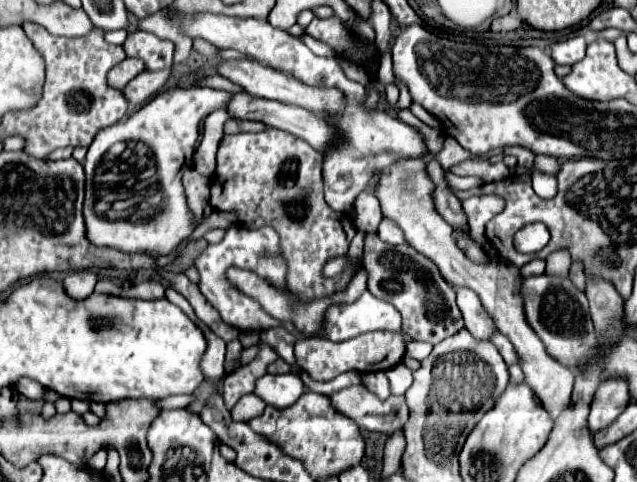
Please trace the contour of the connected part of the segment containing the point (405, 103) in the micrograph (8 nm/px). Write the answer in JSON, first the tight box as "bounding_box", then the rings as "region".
{"bounding_box":[389,86,411,115],"region":[[[398,86],[400,90],[399,101],[397,101],[397,105],[391,105],[389,109],[397,115],[397,111],[401,111],[401,109],[409,109],[411,107],[411,97],[408,89],[404,86]]]}

